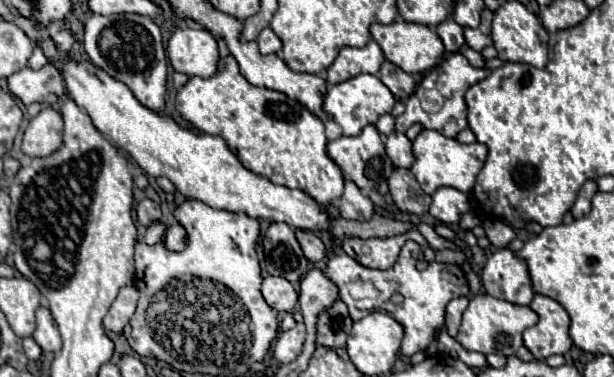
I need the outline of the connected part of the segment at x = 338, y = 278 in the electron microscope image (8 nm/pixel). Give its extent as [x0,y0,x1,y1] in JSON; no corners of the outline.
[327,240,469,356]

